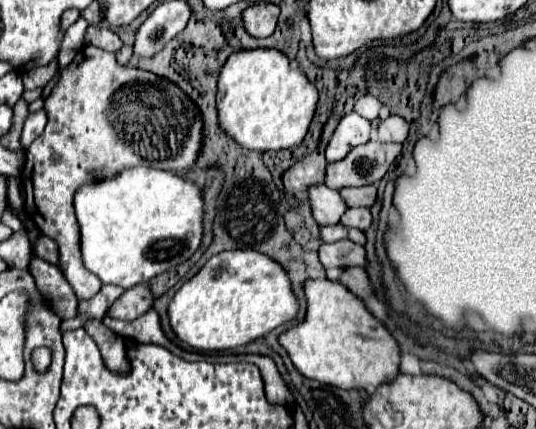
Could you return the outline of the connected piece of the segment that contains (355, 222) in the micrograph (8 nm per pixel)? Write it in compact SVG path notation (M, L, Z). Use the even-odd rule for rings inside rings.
M348 207L344 211L344 217L340 219L340 223L346 225L346 227L356 227L360 231L366 231L372 223L370 209L352 209L352 207Z

